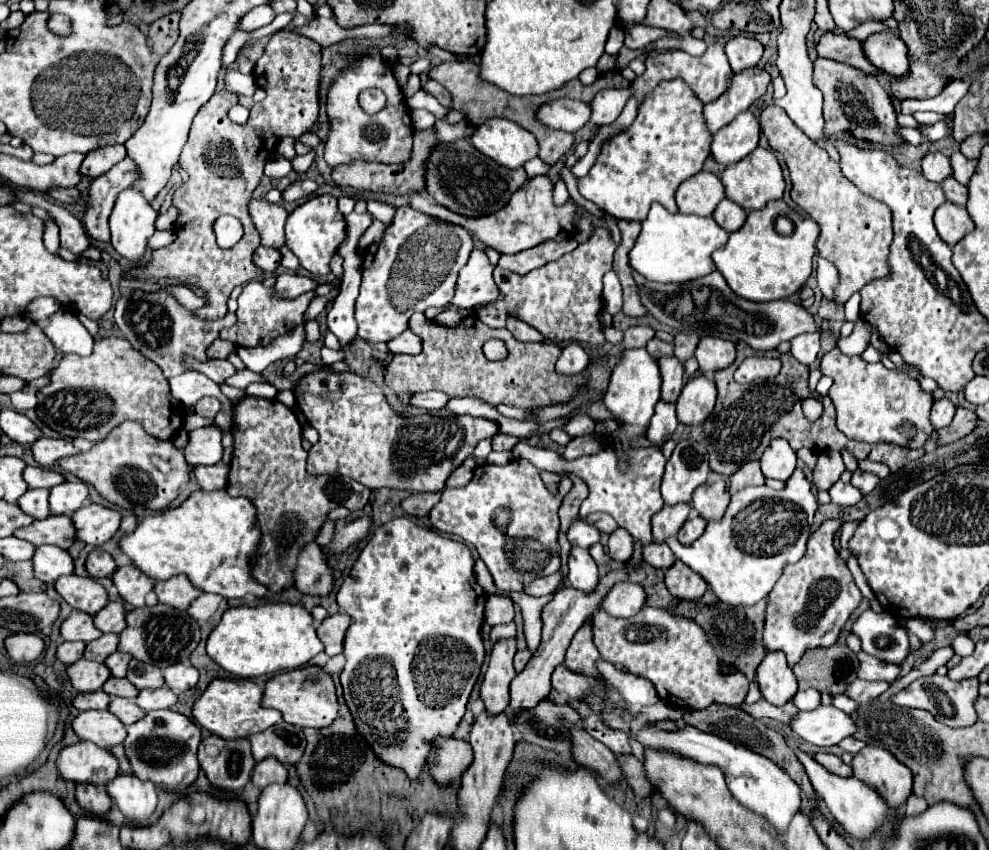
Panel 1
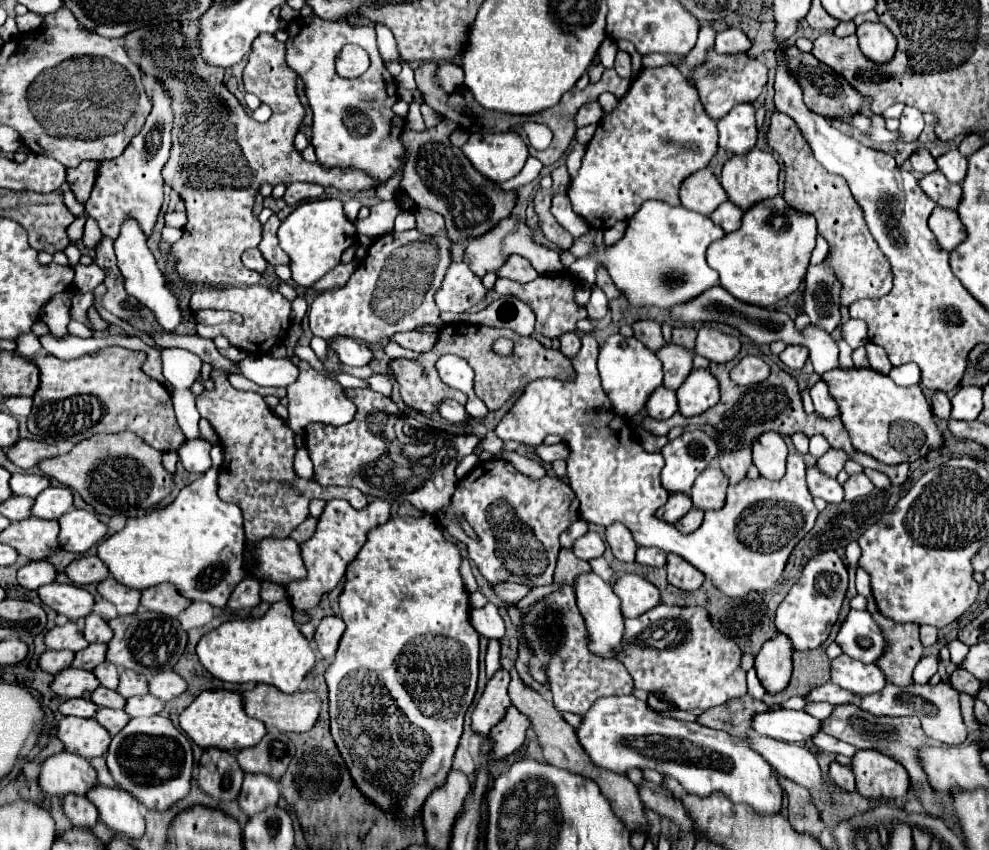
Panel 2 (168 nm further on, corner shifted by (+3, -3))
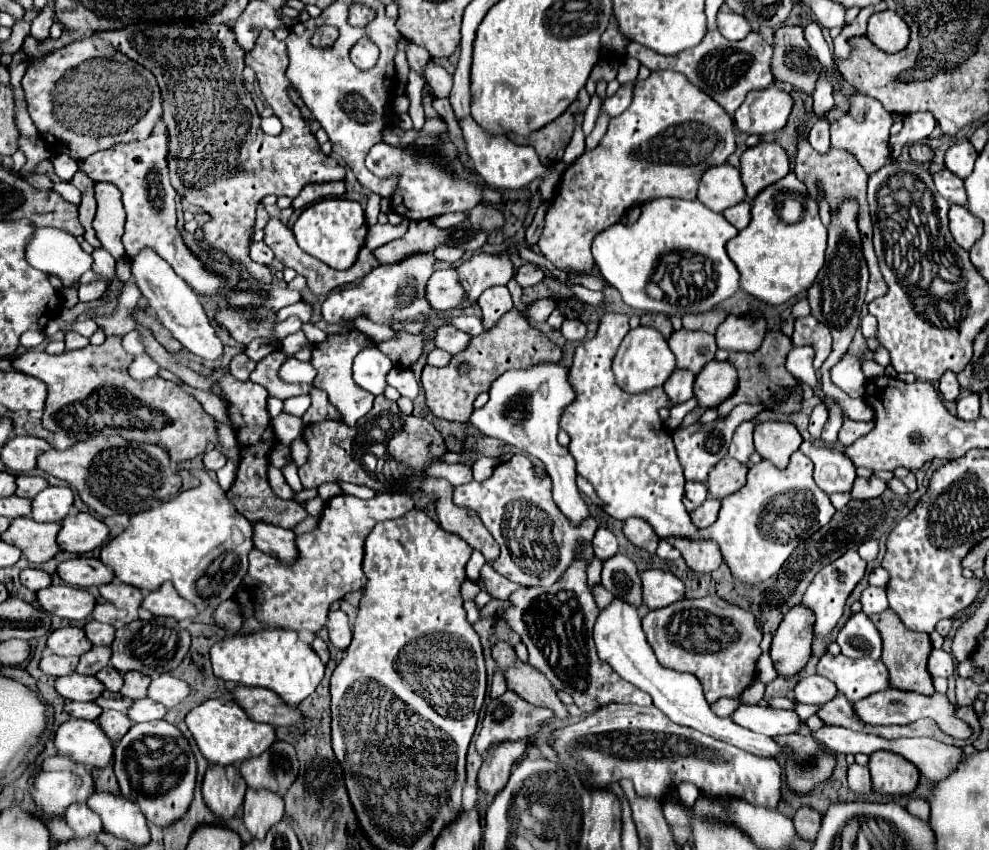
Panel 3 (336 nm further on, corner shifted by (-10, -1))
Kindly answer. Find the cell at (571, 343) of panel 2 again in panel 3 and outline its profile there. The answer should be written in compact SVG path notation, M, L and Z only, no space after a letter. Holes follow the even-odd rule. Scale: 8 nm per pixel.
M568 318L564 324L562 324L562 328L560 328L560 332L564 334L564 338L566 340L574 340L574 342L580 342L580 340L584 340L586 338L586 326L578 320L578 318Z

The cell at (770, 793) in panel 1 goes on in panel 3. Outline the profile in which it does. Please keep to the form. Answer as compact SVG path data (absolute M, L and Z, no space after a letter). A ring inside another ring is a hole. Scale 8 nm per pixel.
M612 702L602 706L594 714L586 718L556 728L552 732L552 748L558 752L560 760L568 766L580 770L594 786L606 786L618 782L620 778L630 778L634 782L634 790L640 796L654 796L662 798L670 788L678 782L692 782L704 794L730 794L734 798L742 798L754 806L762 806L768 810L776 810L782 800L782 766L774 758L758 758L750 752L744 752L732 744L716 740L712 736L700 734L694 728L686 728L674 724L664 712L660 712L654 704L650 706L636 706L636 704L618 704Z

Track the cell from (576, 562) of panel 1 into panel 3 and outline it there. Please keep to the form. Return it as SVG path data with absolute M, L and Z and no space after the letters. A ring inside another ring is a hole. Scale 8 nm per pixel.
M614 598L598 616L596 626L594 626L594 642L596 642L596 650L600 660L604 660L606 664L610 664L624 680L632 682L634 686L638 686L640 690L648 692L652 696L654 706L658 706L672 722L694 728L702 734L714 736L722 742L728 742L732 746L738 746L754 756L760 758L778 758L784 754L784 748L770 736L764 734L756 734L750 732L742 726L738 726L732 718L720 718L716 716L702 692L702 684L698 682L698 678L694 678L692 674L682 674L682 672L674 672L670 668L664 668L658 664L654 650L650 648L650 644L646 642L646 634L642 630L642 618L640 618L640 610L630 604L624 602L620 598Z

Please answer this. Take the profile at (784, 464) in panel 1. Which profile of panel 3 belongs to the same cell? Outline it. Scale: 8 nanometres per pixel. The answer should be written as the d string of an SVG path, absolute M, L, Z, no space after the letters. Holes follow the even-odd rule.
M762 422L754 428L756 452L776 468L786 468L790 456L800 448L802 436L790 422Z

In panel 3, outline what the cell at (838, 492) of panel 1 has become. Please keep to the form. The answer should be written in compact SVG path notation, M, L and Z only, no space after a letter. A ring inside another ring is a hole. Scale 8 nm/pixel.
M804 442L800 450L814 462L814 480L822 492L830 496L852 490L856 468L842 452L834 448L818 448L812 442Z

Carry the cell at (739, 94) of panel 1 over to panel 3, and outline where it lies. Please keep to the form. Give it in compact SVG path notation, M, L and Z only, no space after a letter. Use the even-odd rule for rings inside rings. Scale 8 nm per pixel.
M708 32L698 46L690 50L682 50L672 56L664 56L650 48L630 42L624 54L636 58L640 64L648 66L650 70L676 70L686 74L688 80L692 80L692 84L696 84L702 92L706 92L712 100L716 100L722 108L726 108L728 114L734 114L734 110L744 102L750 90L764 90L774 82L774 74L770 68L772 46L766 44L758 32L752 32L738 42L730 42L722 38L720 32Z

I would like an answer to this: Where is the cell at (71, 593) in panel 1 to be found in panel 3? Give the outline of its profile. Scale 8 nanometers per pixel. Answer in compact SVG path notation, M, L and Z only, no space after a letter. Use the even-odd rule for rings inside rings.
M48 586L44 590L38 590L38 600L44 610L50 614L56 614L60 618L68 618L72 622L82 622L92 616L92 610L96 606L94 596L76 586Z

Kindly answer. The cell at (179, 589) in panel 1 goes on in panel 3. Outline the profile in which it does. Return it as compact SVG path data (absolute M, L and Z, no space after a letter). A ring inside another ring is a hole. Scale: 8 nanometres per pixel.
M164 582L158 590L150 592L142 606L146 610L150 610L154 616L170 616L176 620L184 620L184 618L196 618L198 610L192 602L188 602L186 598L182 598L176 588L170 582Z

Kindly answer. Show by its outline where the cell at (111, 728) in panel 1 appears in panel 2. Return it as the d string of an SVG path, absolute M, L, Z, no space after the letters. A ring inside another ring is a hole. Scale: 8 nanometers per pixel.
M67 716L57 724L57 738L67 752L83 756L85 760L103 756L109 748L111 734L97 724L95 718Z

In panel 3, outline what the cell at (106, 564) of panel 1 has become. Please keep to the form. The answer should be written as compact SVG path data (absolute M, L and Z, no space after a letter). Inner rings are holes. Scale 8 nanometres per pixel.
M74 558L58 566L58 574L72 586L90 588L112 582L116 576L100 558Z

